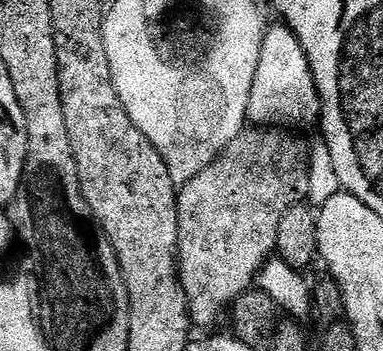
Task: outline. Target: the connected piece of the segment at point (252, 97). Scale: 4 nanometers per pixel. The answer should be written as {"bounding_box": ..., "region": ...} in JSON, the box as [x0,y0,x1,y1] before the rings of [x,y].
{"bounding_box":[246,51,322,129],"region":[[[264,51],[253,66],[254,73],[246,95],[246,120],[255,128],[293,129],[313,127],[322,112],[320,94],[315,85],[309,59],[301,51],[295,53],[270,53]]]}

